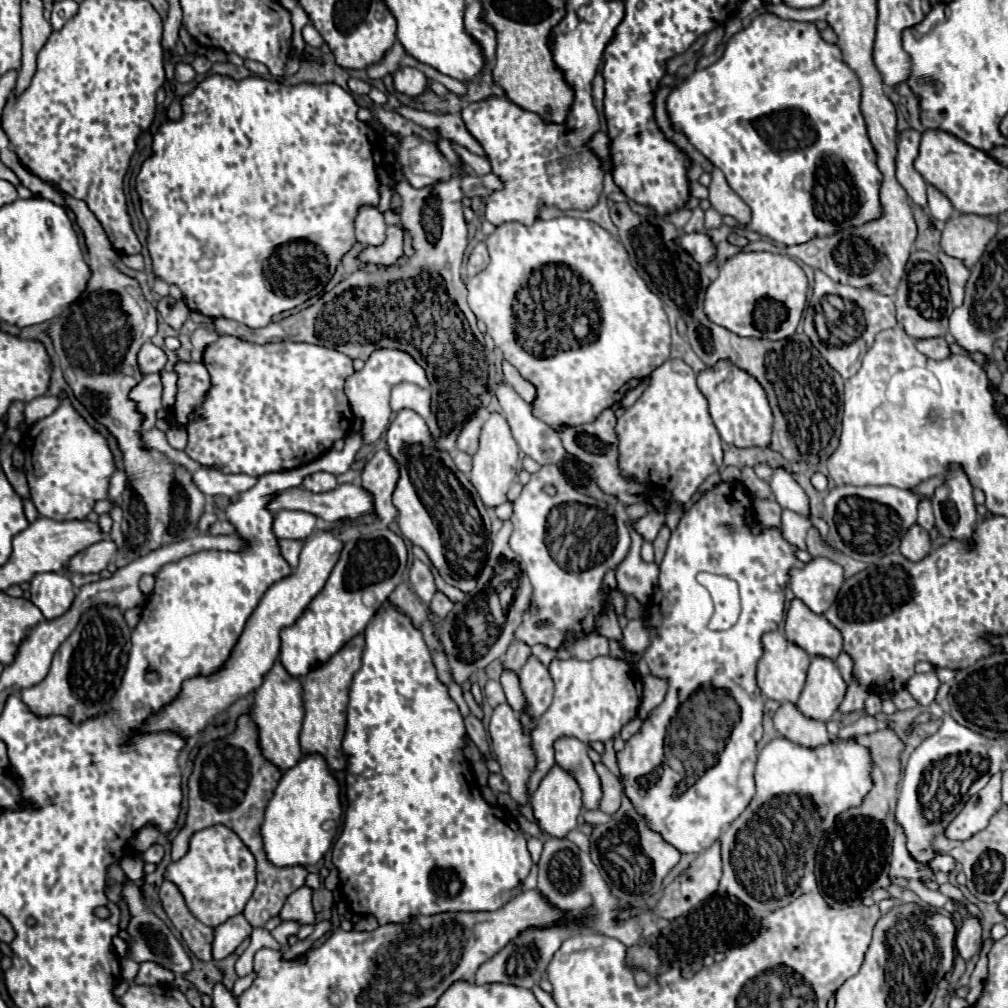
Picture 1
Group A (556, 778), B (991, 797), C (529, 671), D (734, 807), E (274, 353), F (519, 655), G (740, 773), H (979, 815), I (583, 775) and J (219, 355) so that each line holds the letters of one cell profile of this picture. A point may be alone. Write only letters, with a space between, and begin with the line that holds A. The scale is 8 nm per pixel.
A
B H
C
D G
E J
F
I

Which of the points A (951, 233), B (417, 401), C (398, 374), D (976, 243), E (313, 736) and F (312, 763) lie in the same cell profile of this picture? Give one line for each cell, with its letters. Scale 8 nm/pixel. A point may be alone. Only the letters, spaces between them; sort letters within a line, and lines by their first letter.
A D
B
C
E
F

